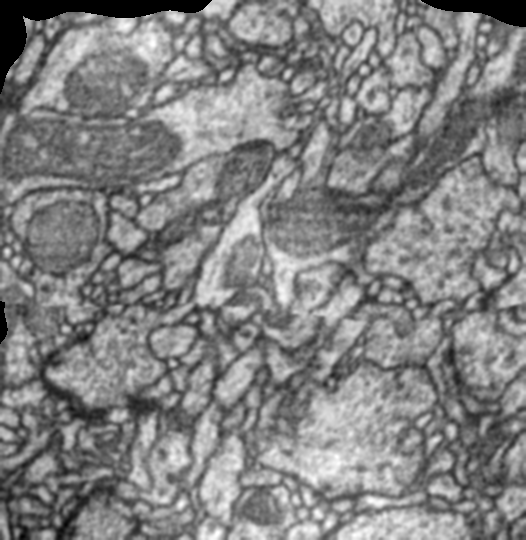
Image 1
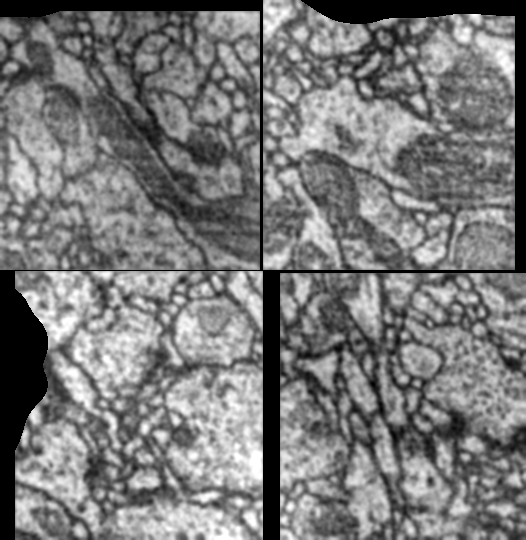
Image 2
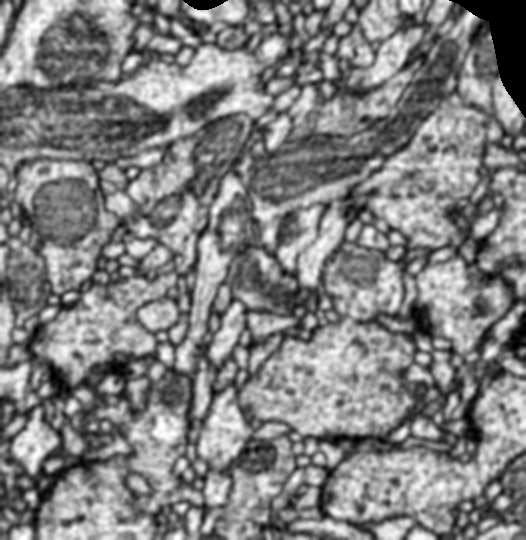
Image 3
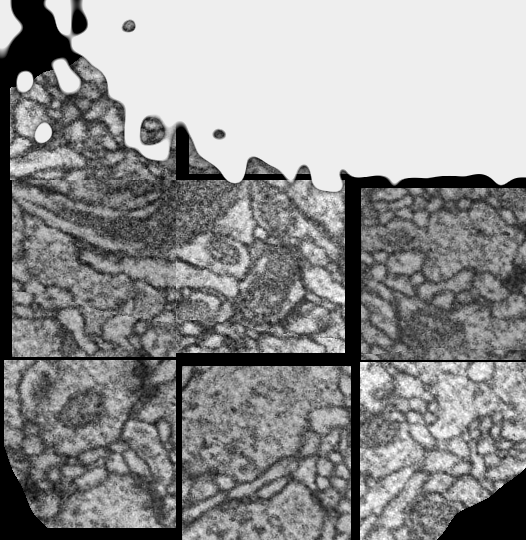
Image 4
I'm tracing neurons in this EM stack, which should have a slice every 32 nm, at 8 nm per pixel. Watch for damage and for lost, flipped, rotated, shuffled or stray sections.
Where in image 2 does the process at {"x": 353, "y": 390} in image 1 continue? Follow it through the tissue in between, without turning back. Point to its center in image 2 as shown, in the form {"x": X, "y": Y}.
{"x": 248, "y": 437}

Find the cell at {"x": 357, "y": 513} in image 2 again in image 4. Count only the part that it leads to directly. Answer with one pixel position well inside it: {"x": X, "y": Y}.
{"x": 372, "y": 378}

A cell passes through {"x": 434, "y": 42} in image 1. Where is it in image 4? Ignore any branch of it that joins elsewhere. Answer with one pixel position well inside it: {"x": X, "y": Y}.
{"x": 32, "y": 121}

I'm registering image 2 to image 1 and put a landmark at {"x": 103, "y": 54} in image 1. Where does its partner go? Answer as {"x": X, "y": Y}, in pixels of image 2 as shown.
{"x": 481, "y": 66}

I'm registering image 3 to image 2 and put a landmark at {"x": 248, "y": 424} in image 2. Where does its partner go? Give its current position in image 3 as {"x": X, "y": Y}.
{"x": 338, "y": 377}

